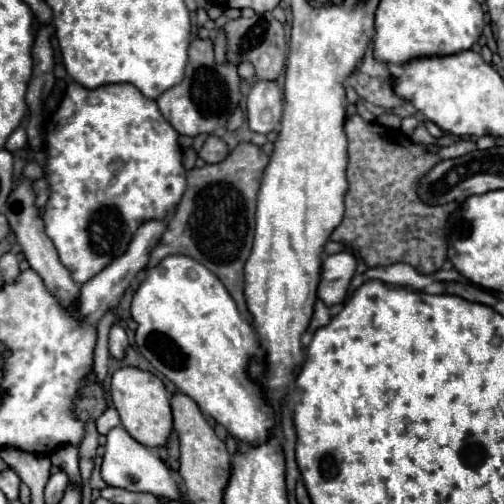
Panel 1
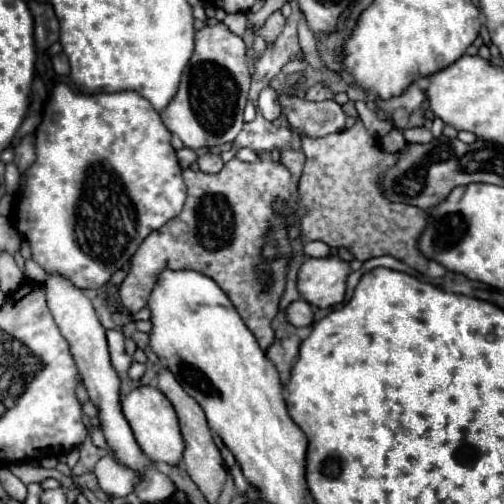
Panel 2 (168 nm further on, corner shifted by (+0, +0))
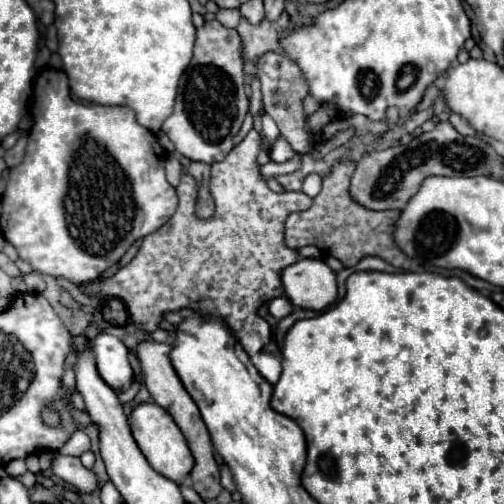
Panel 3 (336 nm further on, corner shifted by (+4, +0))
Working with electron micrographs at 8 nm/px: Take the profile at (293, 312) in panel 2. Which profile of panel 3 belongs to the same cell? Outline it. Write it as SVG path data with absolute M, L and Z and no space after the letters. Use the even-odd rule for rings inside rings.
M277 297L277 299L269 301L269 313L275 319L285 319L291 311L293 311L293 305L291 305L291 301L287 297Z

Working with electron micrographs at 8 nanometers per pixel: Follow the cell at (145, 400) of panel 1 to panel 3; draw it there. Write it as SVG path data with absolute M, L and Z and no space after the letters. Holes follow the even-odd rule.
M147 401L147 403L141 403L137 405L133 411L131 411L131 417L129 417L129 423L131 423L131 433L133 433L133 439L137 441L141 453L145 455L145 459L149 461L149 465L161 473L163 477L175 481L175 483L181 483L181 479L193 469L193 455L187 447L187 441L183 437L183 433L179 431L179 427L175 425L173 417L157 403L153 401Z

